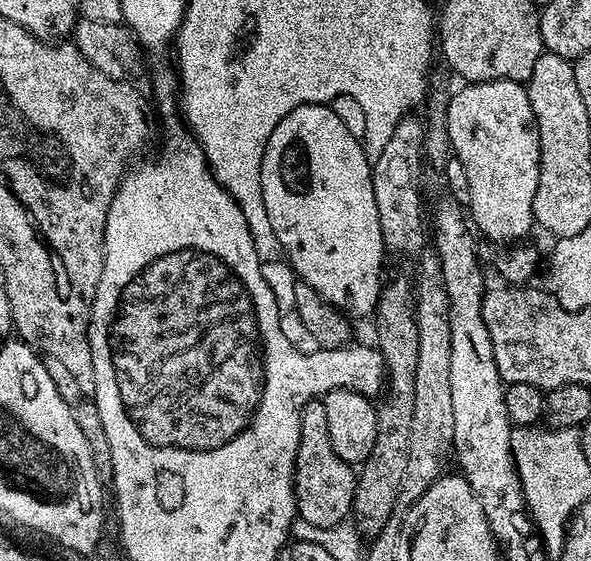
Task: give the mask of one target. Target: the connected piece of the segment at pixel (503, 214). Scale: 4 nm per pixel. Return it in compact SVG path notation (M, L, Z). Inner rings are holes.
M506 79L470 83L462 88L458 95L454 94L450 98L447 109L447 133L452 154L459 161L463 161L467 181L471 184L467 211L471 216L472 226L478 232L481 230L495 243L516 244L524 240L521 238L529 230L534 230L533 202L535 189L539 185L539 129L531 109L529 92L522 84Z

